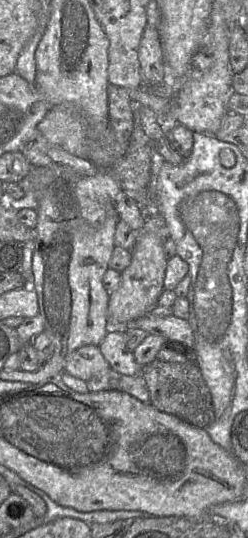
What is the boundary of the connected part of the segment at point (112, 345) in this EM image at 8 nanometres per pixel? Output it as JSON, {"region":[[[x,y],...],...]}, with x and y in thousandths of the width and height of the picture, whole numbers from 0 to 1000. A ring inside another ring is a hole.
{"region":[[[448,608],[399,641],[407,656],[476,693],[540,699],[569,693],[569,684],[512,643],[500,610]]]}

